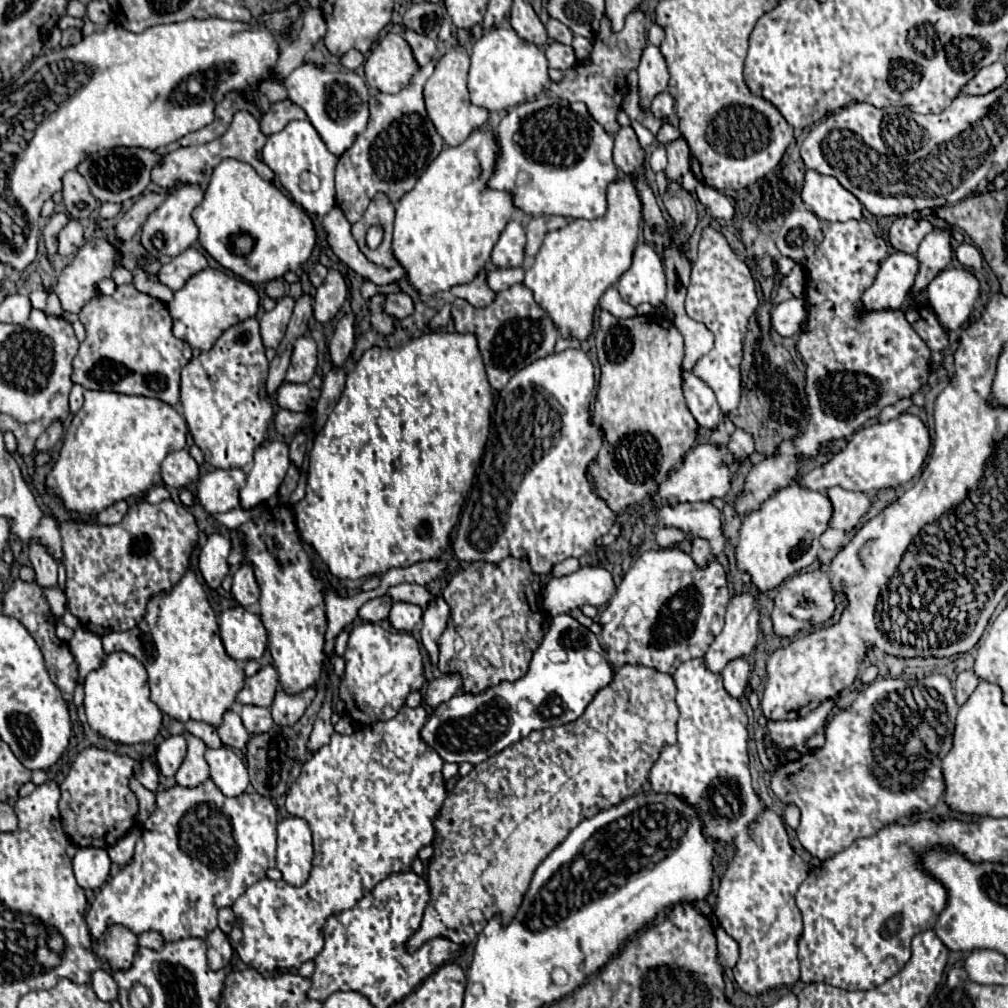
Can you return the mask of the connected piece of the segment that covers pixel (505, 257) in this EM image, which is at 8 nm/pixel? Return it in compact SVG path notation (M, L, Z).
M509 221L497 245L493 247L491 259L497 267L519 267L523 265L523 257L525 257L523 249L525 249L525 231L521 223Z

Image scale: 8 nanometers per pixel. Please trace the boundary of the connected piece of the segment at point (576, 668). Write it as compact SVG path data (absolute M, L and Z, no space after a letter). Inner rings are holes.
M563 613L551 619L545 639L535 651L529 671L521 679L499 683L481 695L455 695L431 713L421 729L421 739L433 747L443 761L467 761L477 765L535 729L559 727L579 719L595 693L605 689L611 679L613 671L603 657L597 637L571 615ZM593 651L597 651L597 663L591 655Z

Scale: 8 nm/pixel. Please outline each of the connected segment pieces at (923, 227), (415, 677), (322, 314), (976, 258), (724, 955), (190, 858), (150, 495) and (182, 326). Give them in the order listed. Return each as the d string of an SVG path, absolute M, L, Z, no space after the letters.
M901 217L897 219L889 229L889 241L891 245L901 251L915 255L919 243L933 231L933 225L927 219L913 219L913 217Z
M363 623L353 627L345 651L345 677L341 679L339 697L345 701L347 717L359 725L389 721L405 705L411 691L425 683L423 661L417 641L409 633L385 631L381 625Z
M329 269L321 287L317 287L313 299L313 313L317 321L331 321L347 299L347 285L337 269Z
M961 243L961 245L955 249L955 257L957 257L959 263L965 265L965 267L971 267L971 269L975 269L975 271L981 269L983 257L981 257L979 249L977 249L975 245L971 245L971 243Z
M715 931L717 935L717 961L721 967L735 967L739 959L739 947L737 943L725 933L725 931Z
M211 779L197 787L175 785L157 793L155 811L151 811L143 823L143 833L137 841L131 863L123 865L119 873L109 877L91 903L87 923L93 939L97 941L109 923L125 925L135 935L157 931L165 941L187 937L205 939L207 933L217 927L217 911L221 907L231 907L239 895L267 875L267 869L275 867L275 825L277 809L269 799L257 793L225 797Z
M163 485L151 487L151 489L147 491L147 495L145 495L145 499L147 499L149 503L159 503L159 501L163 501L163 499L167 499L167 497L169 497L169 491L167 491Z
M203 269L187 279L187 283L173 293L173 301L167 303L173 319L173 335L199 351L209 351L219 335L231 325L253 317L259 309L259 295L249 285L235 277L229 277L217 269Z

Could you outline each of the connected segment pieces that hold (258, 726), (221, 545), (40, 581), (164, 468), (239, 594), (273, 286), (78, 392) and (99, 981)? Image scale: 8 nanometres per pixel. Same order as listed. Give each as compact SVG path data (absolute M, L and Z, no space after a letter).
M243 705L239 709L239 715L243 719L245 729L255 735L255 733L265 733L273 727L273 717L267 707L257 707L257 705Z
M221 533L209 535L207 543L199 553L199 569L205 577L205 583L213 589L221 587L223 577L229 573L227 557L231 551L231 539Z
M39 539L29 541L29 561L37 575L37 585L51 587L57 583L57 563Z
M185 449L173 451L161 463L161 477L163 477L165 485L181 489L181 487L187 487L197 481L199 465L189 455L189 451L185 451Z
M243 563L239 567L239 571L233 575L231 595L243 607L249 607L249 605L257 603L257 599L259 599L259 587L257 587L257 581L255 581L251 565Z
M283 279L269 281L267 287L265 287L265 293L267 293L271 299L281 299L281 297L285 295L285 283L283 283Z
M73 385L71 393L69 393L69 407L71 407L71 413L73 413L73 415L75 415L75 413L81 409L81 405L83 405L83 393L85 393L85 389L83 389L81 385Z
M95 971L93 973L93 991L101 1001L115 1001L117 999L117 983L107 971Z

